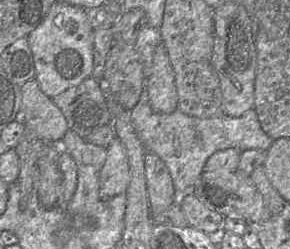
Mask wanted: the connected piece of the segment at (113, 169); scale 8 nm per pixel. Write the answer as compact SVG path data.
M116 136L107 149L107 158L99 177L99 197L109 200L126 194L131 176L127 154L120 139Z

